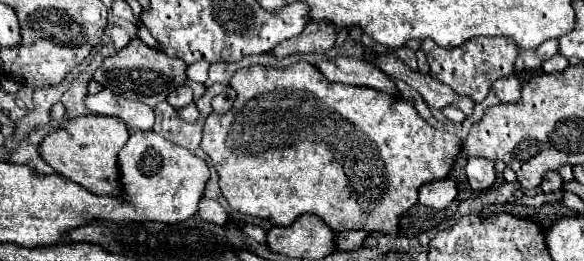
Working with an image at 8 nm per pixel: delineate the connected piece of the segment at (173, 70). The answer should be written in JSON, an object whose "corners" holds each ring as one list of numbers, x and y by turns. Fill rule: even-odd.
{"corners":[[132,39,124,49,104,59,104,63,94,71,94,81,104,85,106,89,112,89,112,93,120,93,120,97,156,107,156,103,164,101,172,89,188,81,186,67,188,65,184,61,178,61,158,49,152,49,140,39]]}

